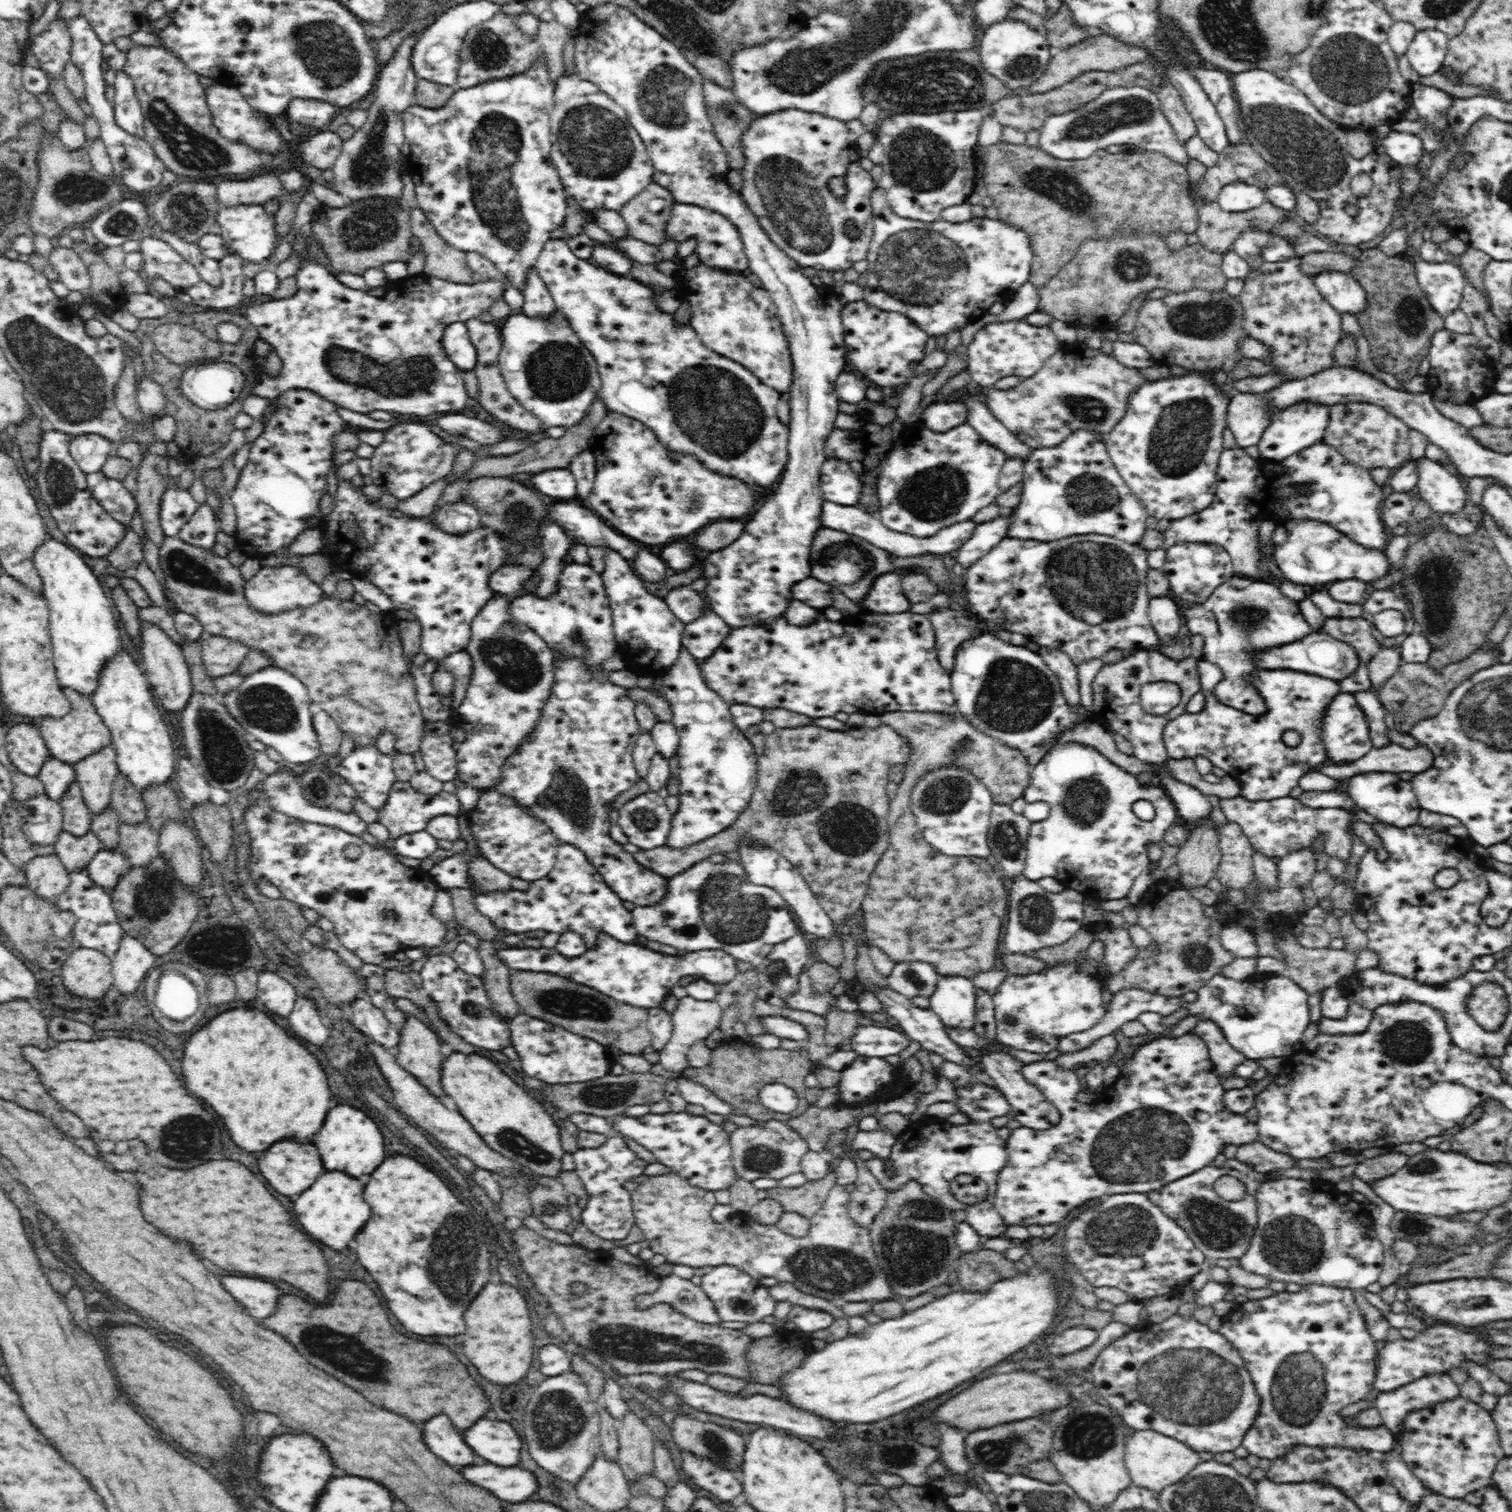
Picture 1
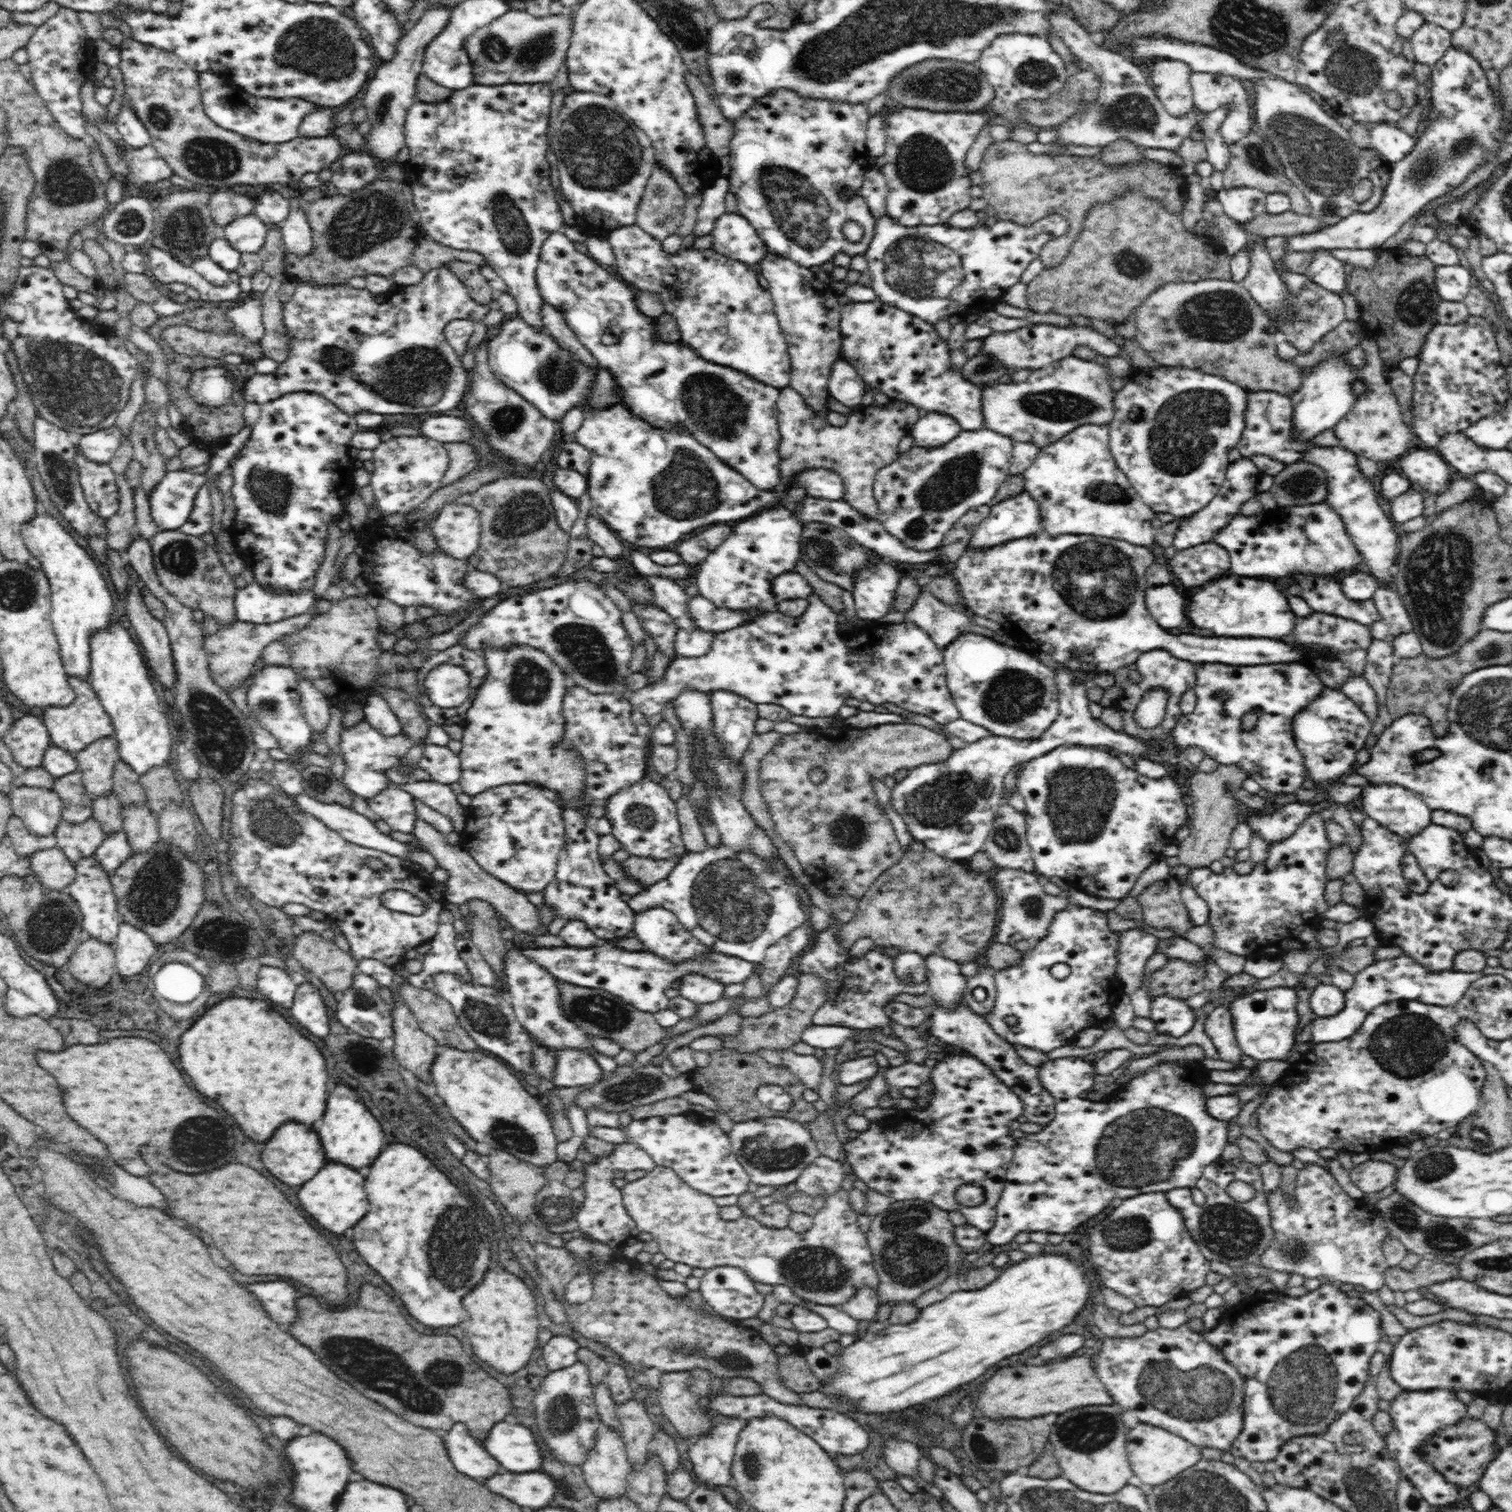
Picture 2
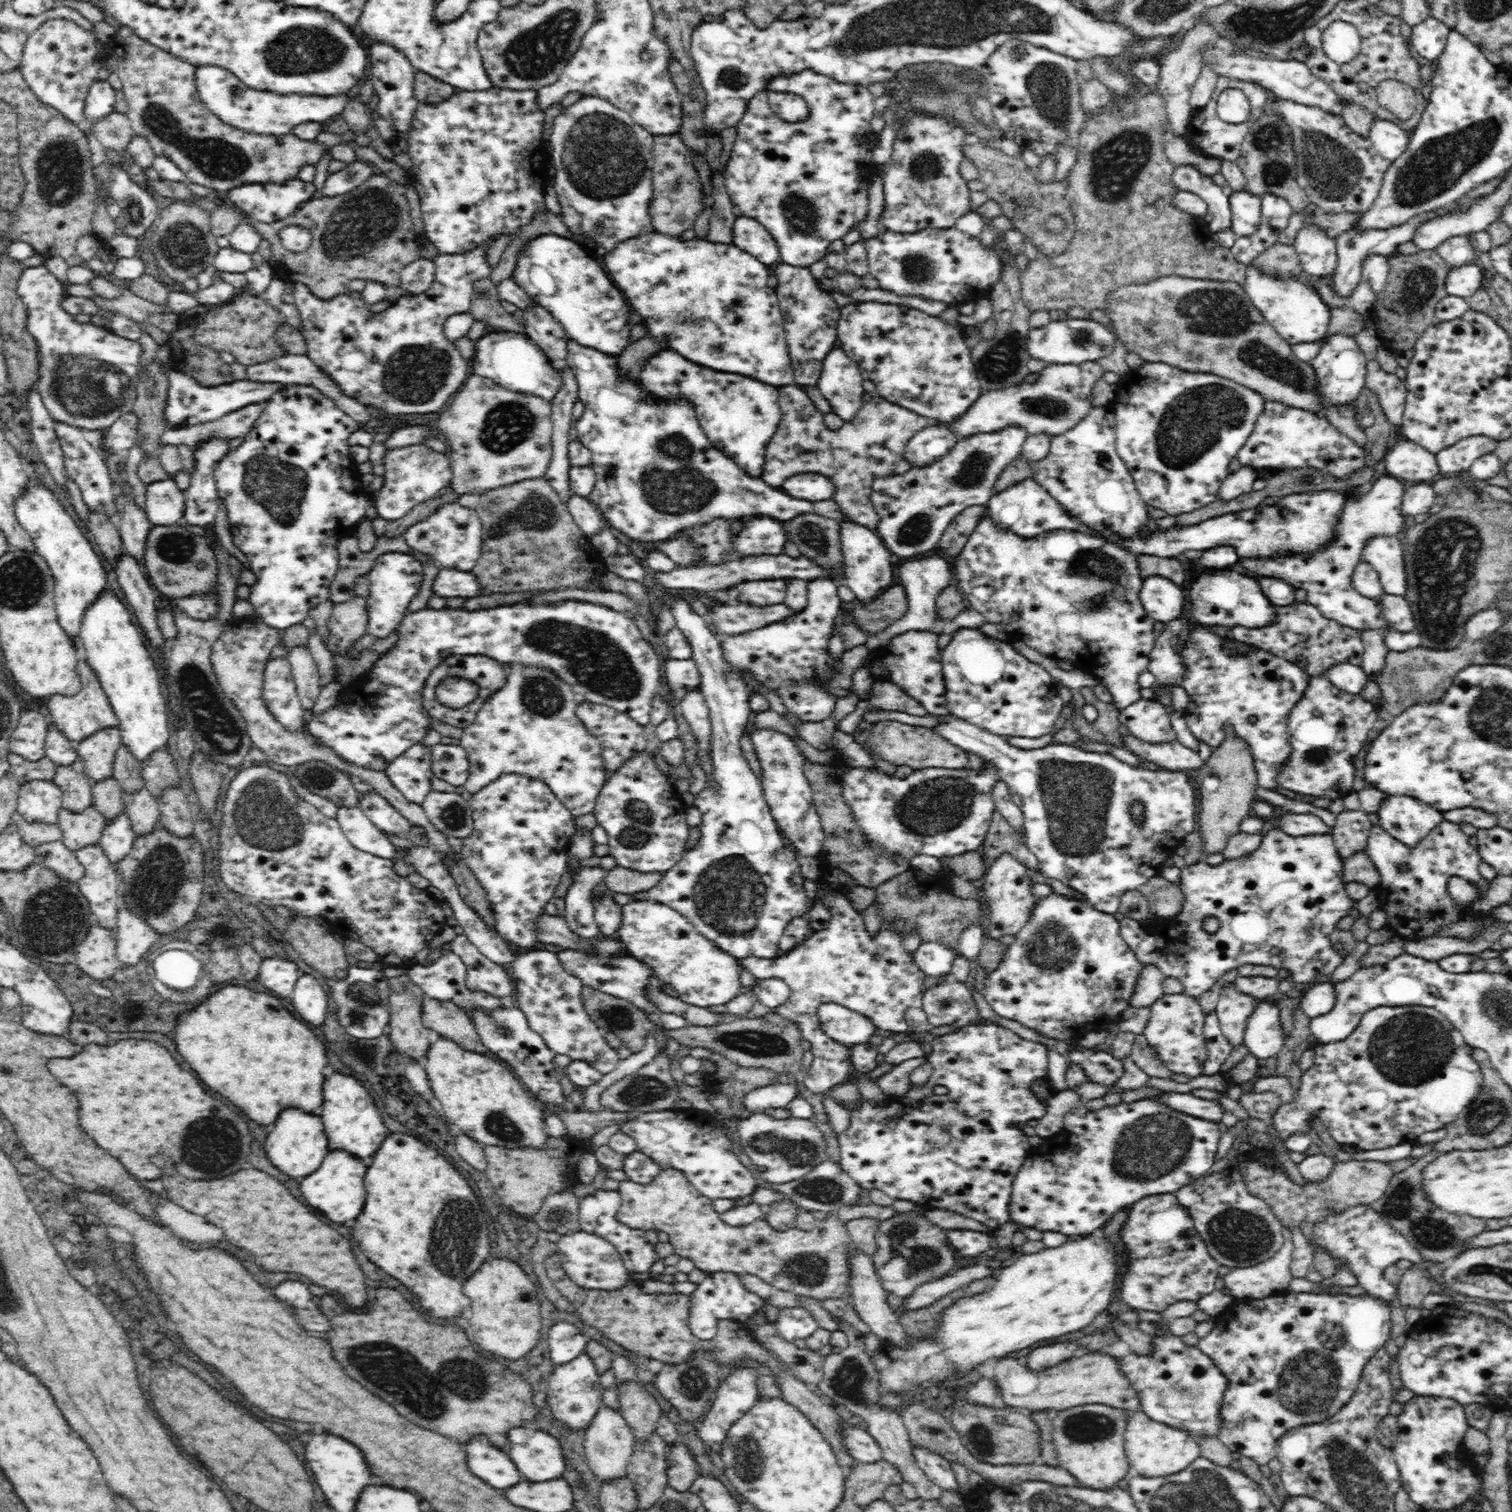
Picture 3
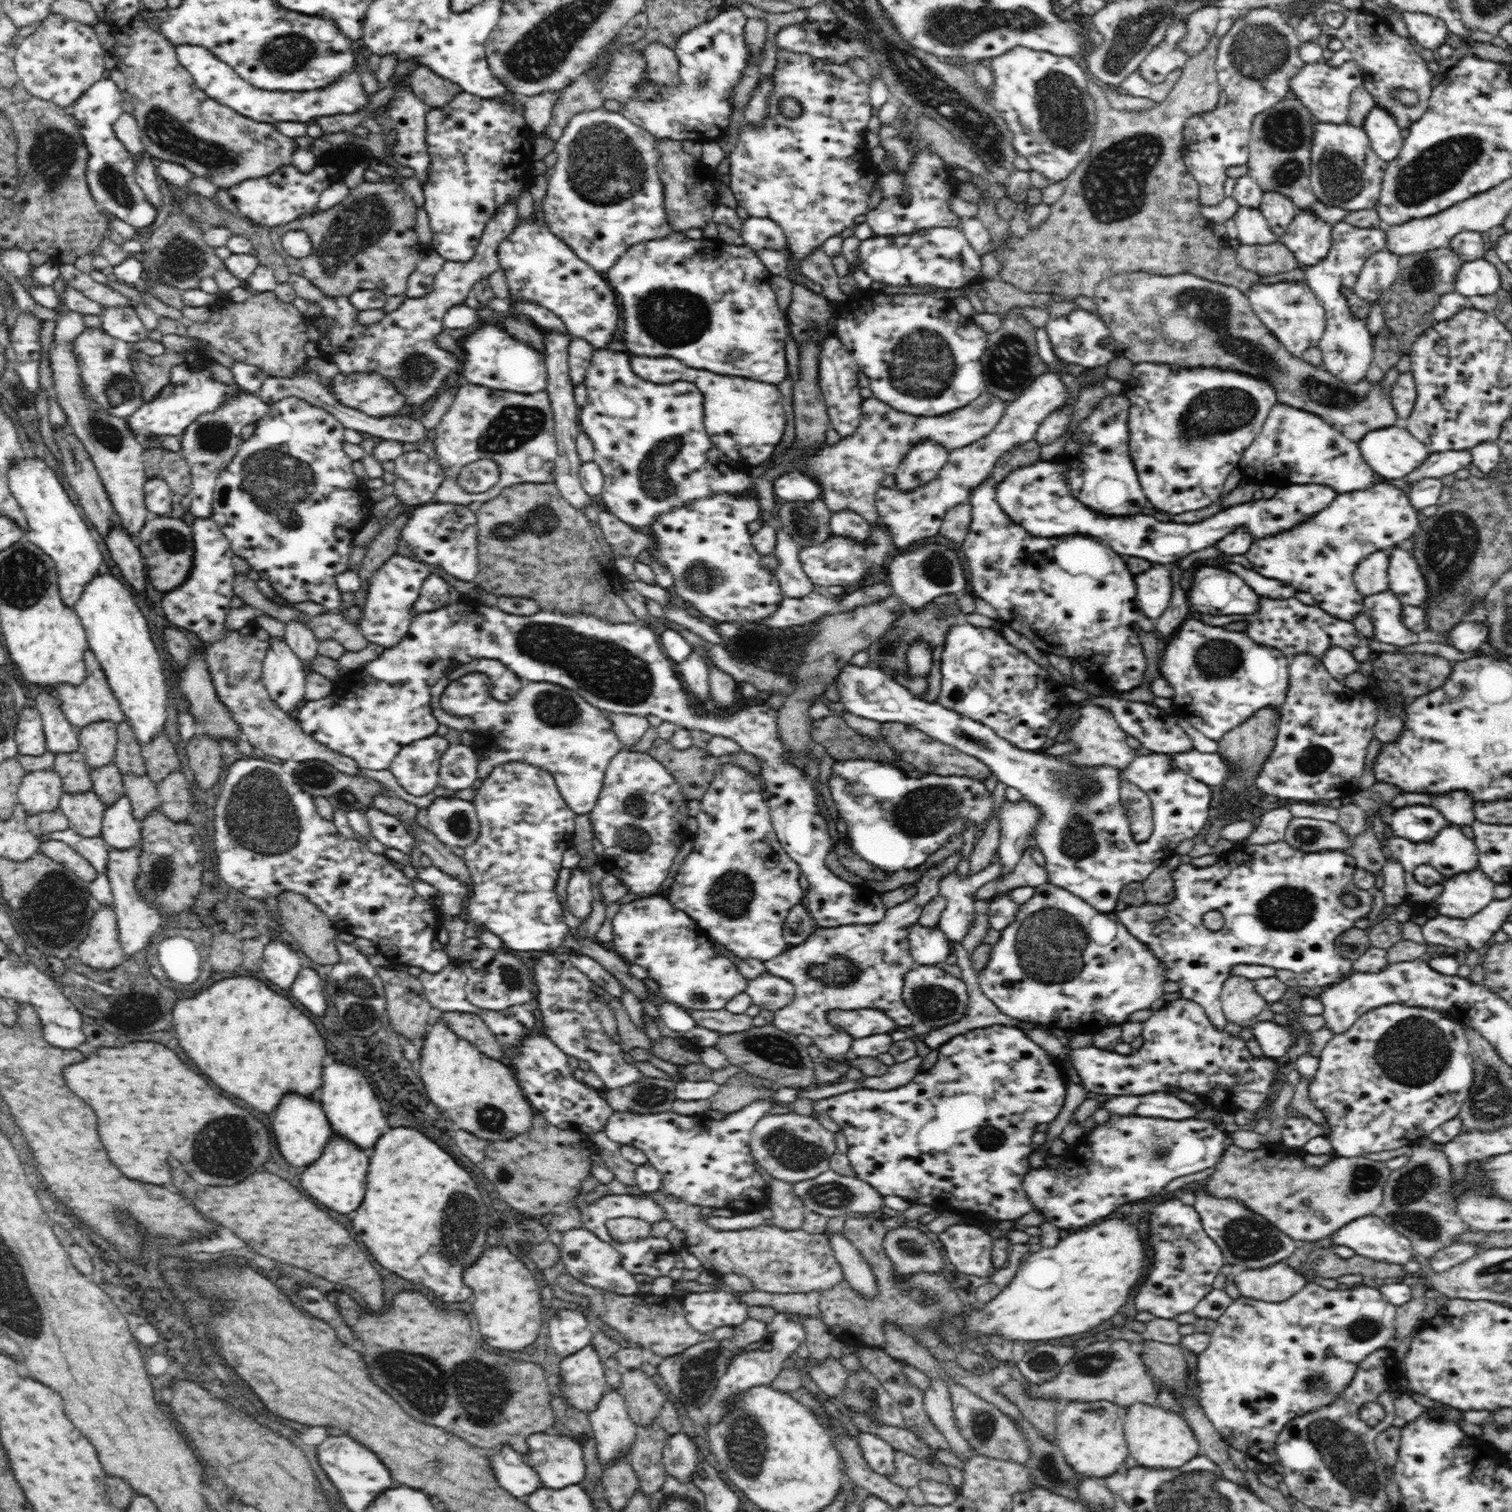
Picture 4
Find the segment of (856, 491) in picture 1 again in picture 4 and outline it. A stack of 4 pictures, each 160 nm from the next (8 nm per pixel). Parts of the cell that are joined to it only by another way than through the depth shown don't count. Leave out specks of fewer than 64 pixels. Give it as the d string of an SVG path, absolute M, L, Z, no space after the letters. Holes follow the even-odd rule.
M790 471L770 484L770 491L787 502L808 502L820 499L820 485L800 471Z

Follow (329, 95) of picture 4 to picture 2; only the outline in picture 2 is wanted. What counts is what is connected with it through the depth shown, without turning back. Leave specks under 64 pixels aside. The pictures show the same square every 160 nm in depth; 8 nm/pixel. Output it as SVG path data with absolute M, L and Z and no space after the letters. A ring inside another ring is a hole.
M202 72L198 78L203 109L212 121L226 130L263 143L282 144L298 137L299 124L304 116L322 107L302 98L258 98L217 72Z

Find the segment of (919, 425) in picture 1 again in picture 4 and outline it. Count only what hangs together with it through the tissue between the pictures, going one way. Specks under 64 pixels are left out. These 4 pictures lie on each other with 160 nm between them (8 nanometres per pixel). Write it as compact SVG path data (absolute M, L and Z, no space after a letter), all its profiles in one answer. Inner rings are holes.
M1056 370L1041 374L1029 384L1028 388L1024 389L1024 392L1014 402L1005 407L1002 418L990 434L964 448L950 451L946 464L932 480L909 491L896 489L896 486L878 487L874 495L874 506L879 514L876 523L883 524L891 530L893 548L902 552L908 546L916 545L916 542L920 540L939 538L944 514L954 505L968 503L968 496L972 494L972 490L991 476L998 459L1017 448L1018 444L1030 442L1032 438L1035 438L1038 426L1044 418L1066 402L1067 388Z

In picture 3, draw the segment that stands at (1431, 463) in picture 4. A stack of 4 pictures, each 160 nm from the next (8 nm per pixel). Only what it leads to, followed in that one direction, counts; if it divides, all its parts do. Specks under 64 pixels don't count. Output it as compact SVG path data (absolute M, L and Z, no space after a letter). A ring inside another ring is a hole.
M1474 435L1458 441L1435 455L1441 476L1468 471L1476 459L1491 454L1496 448L1496 440L1484 435Z

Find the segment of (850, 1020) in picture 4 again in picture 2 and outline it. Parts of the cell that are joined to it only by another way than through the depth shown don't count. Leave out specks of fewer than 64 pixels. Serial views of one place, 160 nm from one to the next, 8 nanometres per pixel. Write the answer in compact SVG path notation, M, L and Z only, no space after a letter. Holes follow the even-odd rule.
M812 1023L801 1032L801 1041L815 1049L841 1047L846 1040L854 1036L856 1028L846 1028L837 1024L815 1025Z

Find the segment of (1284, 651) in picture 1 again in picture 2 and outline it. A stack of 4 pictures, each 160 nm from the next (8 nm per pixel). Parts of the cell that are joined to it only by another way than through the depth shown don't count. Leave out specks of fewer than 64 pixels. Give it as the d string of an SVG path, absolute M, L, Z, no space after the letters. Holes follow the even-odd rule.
M1040 531L1030 537L1008 540L1004 544L972 550L969 546L955 562L953 570L957 587L966 600L963 607L969 614L984 616L1001 625L1002 633L1034 651L1045 652L1072 671L1115 674L1115 671L1136 664L1144 652L1164 650L1172 656L1198 663L1221 663L1233 666L1256 664L1288 664L1303 662L1305 650L1298 645L1268 638L1200 638L1194 634L1168 634L1148 612L1145 605L1146 570L1154 564L1148 547L1136 546L1125 540L1086 534L1048 536Z

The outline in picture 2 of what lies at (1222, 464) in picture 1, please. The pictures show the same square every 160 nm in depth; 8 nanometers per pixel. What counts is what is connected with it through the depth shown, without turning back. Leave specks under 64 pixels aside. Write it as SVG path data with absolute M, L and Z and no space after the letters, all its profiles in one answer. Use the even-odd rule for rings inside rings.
M1317 447L1306 450L1299 462L1315 464L1326 473L1327 495L1325 503L1340 515L1347 533L1362 555L1363 567L1374 578L1388 583L1390 588L1393 587L1401 532L1398 532L1394 528L1394 522L1386 517L1380 502L1378 502L1379 494L1374 489L1372 481L1358 467L1357 456L1344 448ZM1242 458L1231 463L1227 468L1224 483L1220 486L1217 495L1198 512L1187 517L1181 517L1181 521L1174 533L1174 548L1177 548L1178 551L1183 551L1184 549L1195 547L1197 544L1212 542L1214 534L1218 530L1222 530L1230 520L1241 514L1242 504L1257 494L1256 484L1260 482L1262 476L1263 474L1258 469L1258 466L1254 465L1254 462L1250 459Z

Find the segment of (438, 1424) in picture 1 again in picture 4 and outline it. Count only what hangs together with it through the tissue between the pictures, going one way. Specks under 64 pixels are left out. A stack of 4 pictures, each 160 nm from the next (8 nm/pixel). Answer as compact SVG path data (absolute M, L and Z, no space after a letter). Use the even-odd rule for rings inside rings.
M510 1446L492 1453L488 1460L497 1483L515 1498L524 1498L537 1488L544 1487L537 1472L525 1462L523 1454Z

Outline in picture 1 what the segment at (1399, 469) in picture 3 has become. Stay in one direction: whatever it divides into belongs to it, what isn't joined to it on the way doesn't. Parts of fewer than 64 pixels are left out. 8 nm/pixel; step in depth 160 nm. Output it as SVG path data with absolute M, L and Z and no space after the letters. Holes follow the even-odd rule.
M1424 456L1416 460L1418 463L1418 494L1423 498L1423 504L1434 512L1442 514L1456 514L1460 512L1466 502L1466 490L1462 482L1446 469Z

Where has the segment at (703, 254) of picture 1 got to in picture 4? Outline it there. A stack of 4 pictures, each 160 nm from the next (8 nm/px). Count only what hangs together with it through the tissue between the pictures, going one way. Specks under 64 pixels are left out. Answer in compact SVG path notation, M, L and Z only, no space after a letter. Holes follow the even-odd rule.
M749 217L742 223L744 245L752 251L780 251L787 246L782 228L769 219Z

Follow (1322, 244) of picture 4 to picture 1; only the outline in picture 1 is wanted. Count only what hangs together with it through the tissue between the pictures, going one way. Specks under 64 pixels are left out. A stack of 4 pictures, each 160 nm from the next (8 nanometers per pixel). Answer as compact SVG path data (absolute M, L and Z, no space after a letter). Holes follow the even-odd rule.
M1320 272L1312 276L1320 294L1340 313L1358 317L1366 308L1366 292L1362 285L1345 272Z

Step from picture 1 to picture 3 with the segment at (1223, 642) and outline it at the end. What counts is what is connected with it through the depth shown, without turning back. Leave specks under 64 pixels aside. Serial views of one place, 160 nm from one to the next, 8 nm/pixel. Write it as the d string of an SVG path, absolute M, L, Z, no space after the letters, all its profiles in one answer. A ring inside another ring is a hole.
M1234 569L1202 570L1195 574L1190 587L1189 612L1202 626L1260 628L1276 620L1276 605L1264 596L1260 583L1252 575Z

